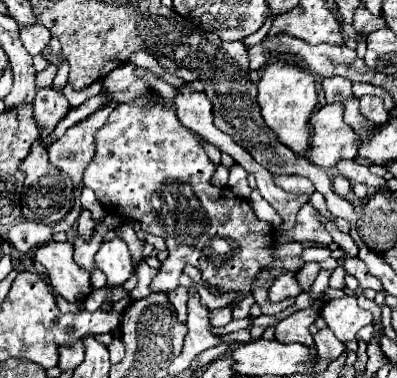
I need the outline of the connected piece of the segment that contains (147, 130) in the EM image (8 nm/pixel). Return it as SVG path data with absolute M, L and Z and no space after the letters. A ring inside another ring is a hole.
M156 94L140 96L140 100L132 100L128 104L118 104L108 118L108 124L96 132L96 154L88 168L84 170L84 186L92 188L96 198L102 202L108 214L118 214L120 218L130 218L140 222L142 230L148 230L148 216L158 218L158 236L166 240L170 256L162 262L158 276L152 282L152 288L168 292L178 286L178 276L186 264L196 266L202 272L202 280L212 288L218 288L220 294L236 292L238 296L246 296L252 292L256 278L262 272L268 272L272 280L280 276L280 272L296 274L302 266L302 258L284 258L278 260L272 256L274 248L274 230L268 222L262 222L252 212L250 204L238 196L234 196L228 188L216 188L210 184L212 162L206 156L198 136L184 128L176 118L176 112L160 102Z

